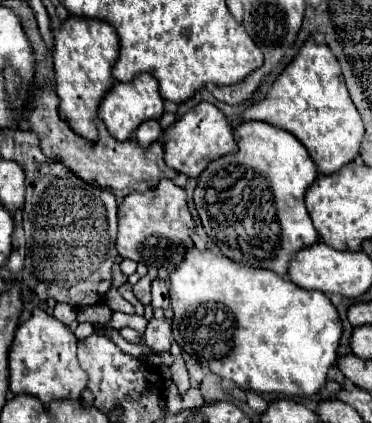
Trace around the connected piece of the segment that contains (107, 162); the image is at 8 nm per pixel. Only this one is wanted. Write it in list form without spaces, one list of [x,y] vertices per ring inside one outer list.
[[[44,88],[44,90],[34,92],[34,98],[32,98],[32,102],[26,102],[26,108],[30,108],[30,110],[24,112],[24,120],[28,122],[30,130],[34,130],[40,136],[42,152],[50,160],[58,160],[58,162],[66,164],[68,168],[72,168],[72,172],[78,174],[88,184],[108,188],[118,200],[126,198],[132,192],[152,190],[158,184],[158,180],[162,180],[162,178],[174,180],[178,176],[172,168],[166,166],[164,148],[162,148],[160,142],[152,144],[148,150],[142,150],[134,138],[120,142],[106,130],[102,120],[96,120],[98,122],[96,126],[98,126],[98,132],[100,132],[100,140],[96,144],[74,134],[68,128],[68,124],[62,122],[62,118],[56,112],[52,88]]]

